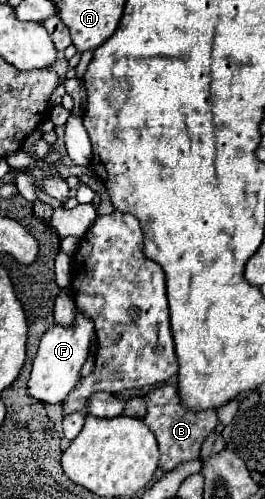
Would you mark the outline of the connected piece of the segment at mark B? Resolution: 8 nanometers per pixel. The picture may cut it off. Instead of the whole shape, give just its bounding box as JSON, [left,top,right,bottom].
[143,385,217,473]

